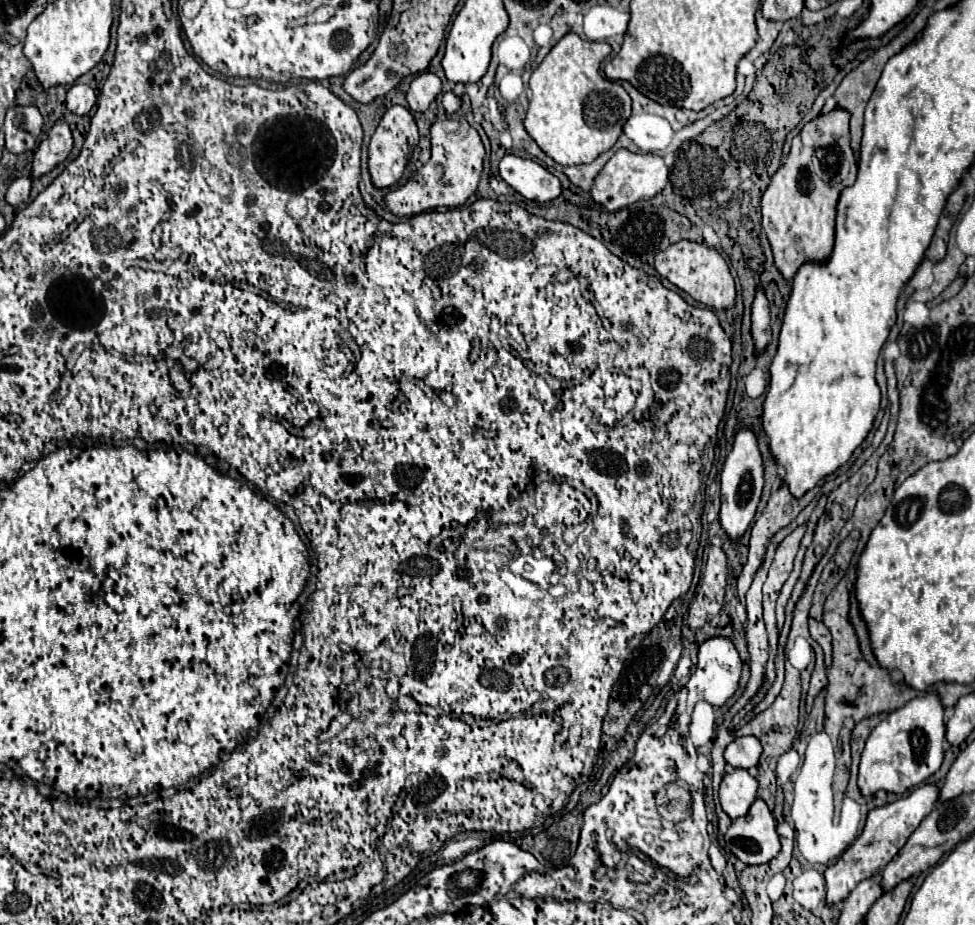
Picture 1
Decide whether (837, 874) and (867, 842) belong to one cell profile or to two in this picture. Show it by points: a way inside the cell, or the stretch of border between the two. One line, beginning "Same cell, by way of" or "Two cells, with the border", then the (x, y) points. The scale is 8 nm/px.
Same cell, by way of (849, 858)

